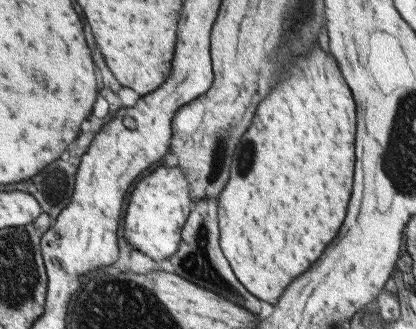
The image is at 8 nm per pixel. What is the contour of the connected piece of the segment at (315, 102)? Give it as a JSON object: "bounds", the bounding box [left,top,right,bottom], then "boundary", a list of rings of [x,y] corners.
{"bounds":[216,45,355,305],"boundary":[[[317,45],[315,48],[311,48],[311,52],[295,56],[288,67],[289,69],[284,69],[284,73],[280,75],[281,85],[275,84],[272,89],[273,93],[269,92],[269,97],[265,101],[261,101],[261,109],[257,109],[257,121],[253,121],[253,129],[249,129],[249,133],[245,133],[245,145],[241,145],[241,149],[237,149],[239,159],[233,161],[233,169],[229,169],[229,177],[233,177],[233,181],[229,181],[229,185],[225,185],[225,193],[216,195],[217,205],[219,205],[216,213],[217,227],[219,227],[219,247],[222,254],[241,285],[257,299],[266,301],[271,305],[275,304],[281,295],[284,295],[289,284],[293,283],[293,279],[304,275],[305,271],[312,267],[311,263],[317,260],[319,254],[323,252],[323,247],[335,237],[339,225],[343,223],[343,218],[345,218],[345,209],[348,206],[347,202],[349,202],[352,191],[351,184],[353,184],[355,165],[355,105],[350,89],[347,89],[345,80],[339,73],[332,54],[325,53],[325,50]]]}

